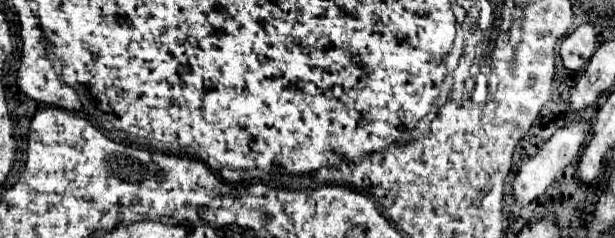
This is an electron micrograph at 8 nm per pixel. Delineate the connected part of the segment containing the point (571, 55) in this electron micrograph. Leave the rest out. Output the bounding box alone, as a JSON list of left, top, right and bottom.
[559,23,599,73]

